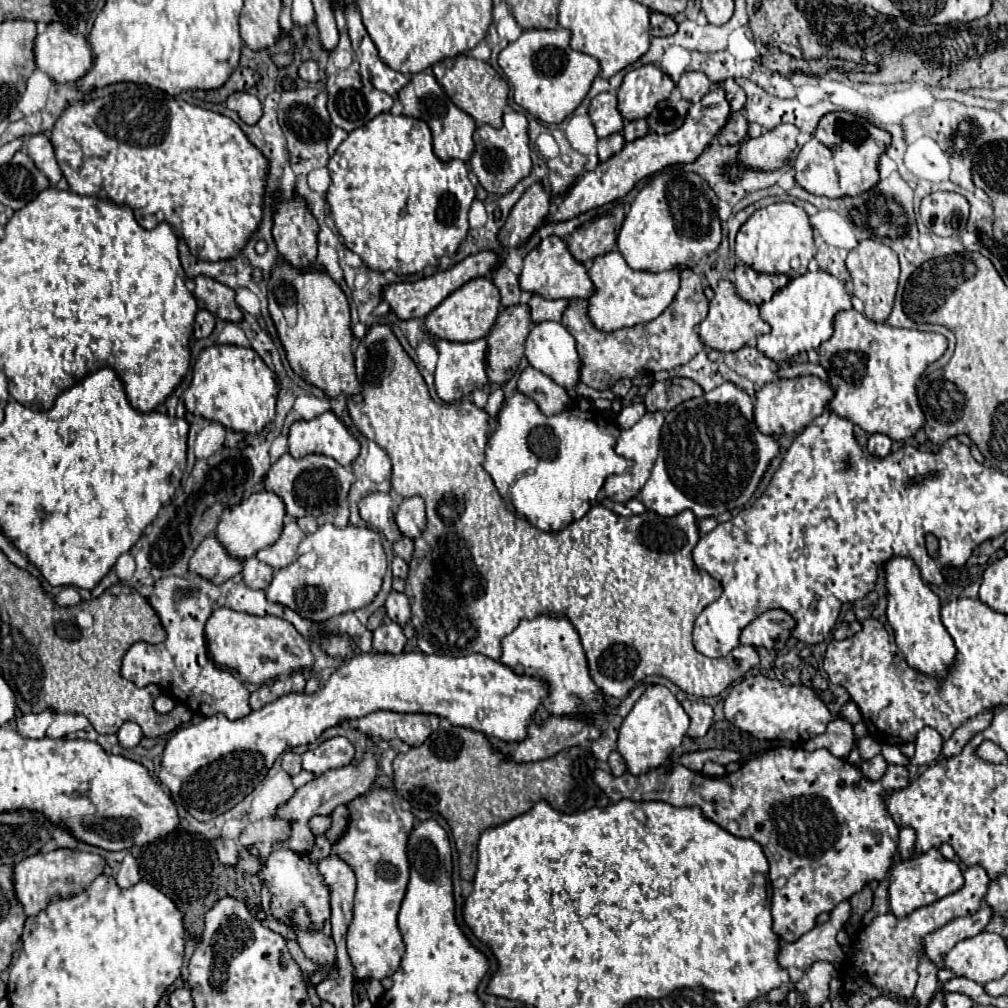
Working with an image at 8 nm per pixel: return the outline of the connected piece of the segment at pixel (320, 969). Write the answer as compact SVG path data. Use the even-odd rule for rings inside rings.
M299 908L299 912L295 912L295 926L297 926L295 928L297 944L301 946L305 956L317 964L317 970L311 974L311 982L319 984L329 978L329 972L337 962L335 942L333 942L333 938L325 936L323 932L317 932L317 934L307 932L307 912L303 912L303 908Z

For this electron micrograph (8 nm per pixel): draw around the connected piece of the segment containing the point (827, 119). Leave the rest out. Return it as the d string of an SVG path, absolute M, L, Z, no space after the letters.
M829 112L819 120L813 138L799 150L795 180L807 192L827 198L859 196L879 182L879 156L889 148L891 134L851 112Z

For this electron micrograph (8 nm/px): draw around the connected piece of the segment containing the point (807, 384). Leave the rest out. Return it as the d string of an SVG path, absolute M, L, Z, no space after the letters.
M801 376L801 378L791 378L791 380L781 378L777 382L765 384L755 396L757 428L769 436L801 432L807 424L811 424L817 416L821 416L827 410L827 404L831 398L833 398L831 386L817 376Z

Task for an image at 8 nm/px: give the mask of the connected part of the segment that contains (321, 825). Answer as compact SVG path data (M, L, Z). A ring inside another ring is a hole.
M327 814L325 818L323 816L315 816L311 820L311 830L313 830L315 836L323 836L329 830L329 826L331 826L331 814Z

